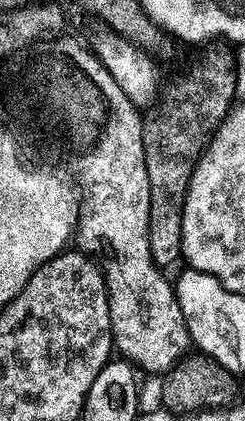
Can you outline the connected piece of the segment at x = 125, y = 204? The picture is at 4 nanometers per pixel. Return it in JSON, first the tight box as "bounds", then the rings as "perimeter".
{"bounds":[69,45,193,375],"perimeter":[[[74,45],[69,53],[79,55],[77,63],[107,91],[107,105],[111,105],[111,121],[101,149],[95,157],[87,157],[91,161],[75,180],[76,186],[81,187],[81,228],[78,231],[76,228],[75,239],[81,242],[82,252],[96,257],[101,251],[106,259],[103,274],[109,290],[116,352],[143,373],[163,375],[187,357],[193,346],[174,284],[165,280],[166,272],[159,269],[151,257],[151,181],[147,181],[143,151],[145,120],[139,108],[129,102],[127,93],[117,90],[115,77],[107,73],[92,50]]]}

